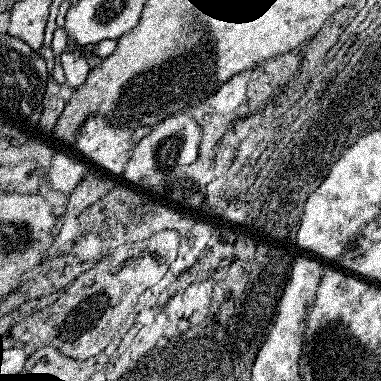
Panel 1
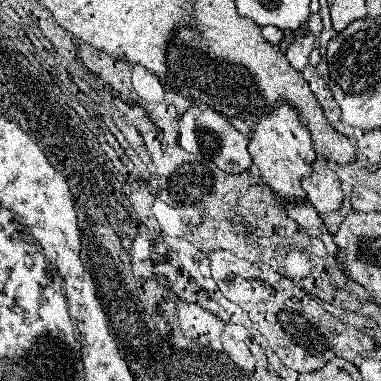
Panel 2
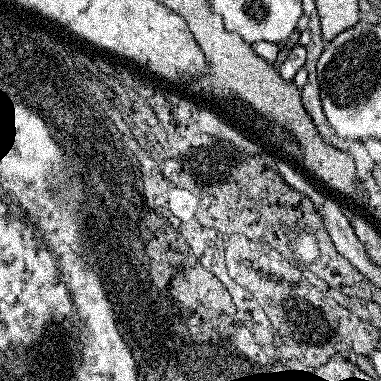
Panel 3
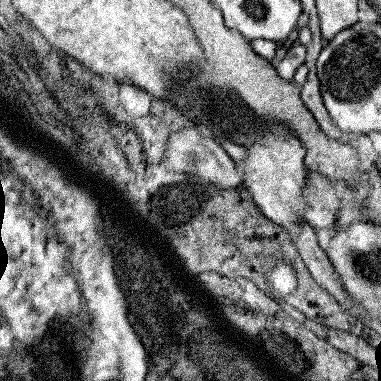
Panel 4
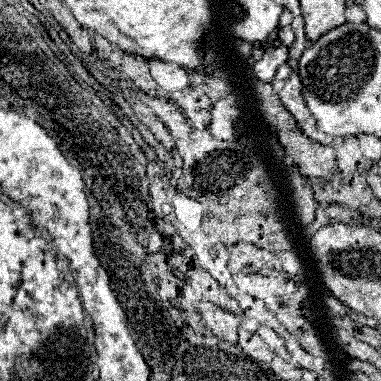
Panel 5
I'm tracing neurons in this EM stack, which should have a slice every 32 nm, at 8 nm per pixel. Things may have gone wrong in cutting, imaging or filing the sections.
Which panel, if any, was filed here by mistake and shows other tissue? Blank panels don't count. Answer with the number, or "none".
none

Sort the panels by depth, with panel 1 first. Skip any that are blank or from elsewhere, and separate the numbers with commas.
1, 2, 5, 4, 3

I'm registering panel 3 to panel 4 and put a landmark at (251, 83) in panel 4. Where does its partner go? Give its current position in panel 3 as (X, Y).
(253, 84)

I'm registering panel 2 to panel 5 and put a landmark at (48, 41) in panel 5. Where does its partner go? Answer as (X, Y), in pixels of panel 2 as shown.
(32, 48)

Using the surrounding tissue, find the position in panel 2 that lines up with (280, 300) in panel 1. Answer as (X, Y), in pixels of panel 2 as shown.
(105, 314)

